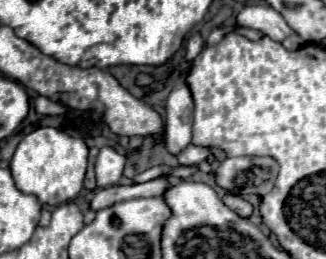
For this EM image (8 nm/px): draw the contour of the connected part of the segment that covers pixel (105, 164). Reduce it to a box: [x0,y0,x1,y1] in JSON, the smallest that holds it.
[96,148,126,188]

